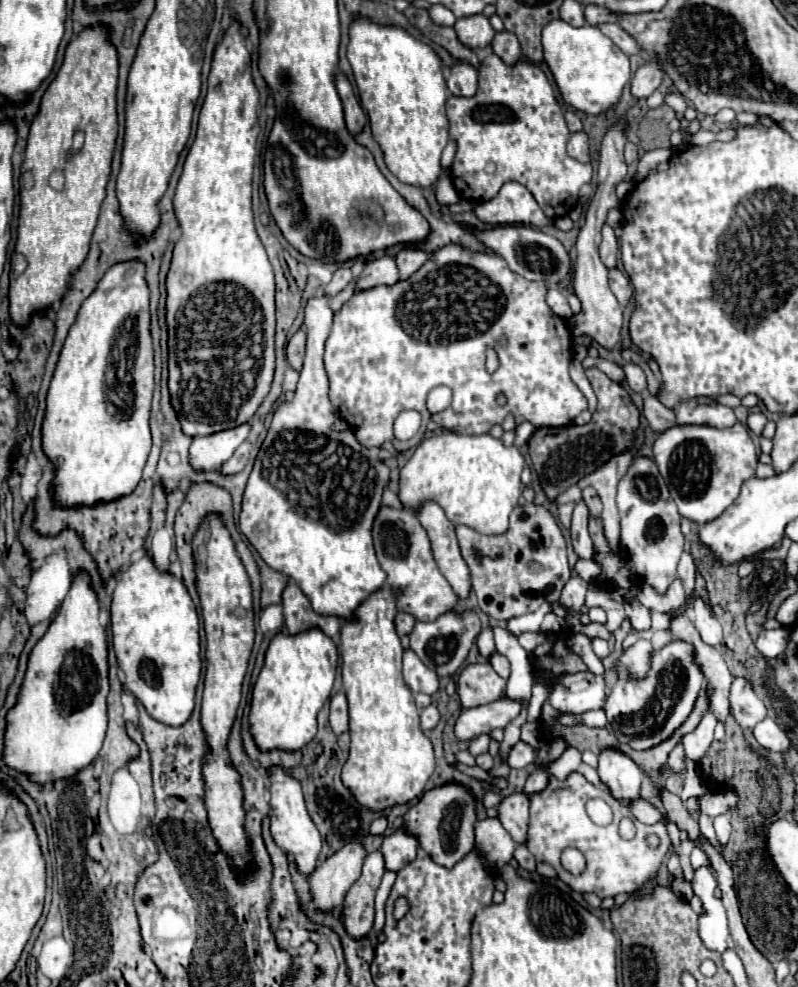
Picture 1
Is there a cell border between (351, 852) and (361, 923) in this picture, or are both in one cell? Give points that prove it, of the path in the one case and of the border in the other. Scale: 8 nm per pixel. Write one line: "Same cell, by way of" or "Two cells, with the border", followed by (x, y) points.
Two cells, with the border (341, 910), (343, 908), (343, 902), (346, 893), (350, 890), (350, 887), (358, 880), (358, 877), (361, 875), (362, 867), (367, 855)

